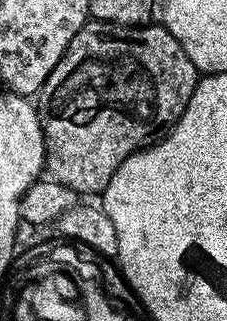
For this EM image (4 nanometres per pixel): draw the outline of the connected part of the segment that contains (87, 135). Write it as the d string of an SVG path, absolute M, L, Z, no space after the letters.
M87 21L71 37L59 65L51 69L35 99L45 134L45 162L52 178L77 192L78 196L100 196L121 165L134 151L168 132L187 109L197 88L197 66L183 53L183 45L165 26L124 27L118 23Z

